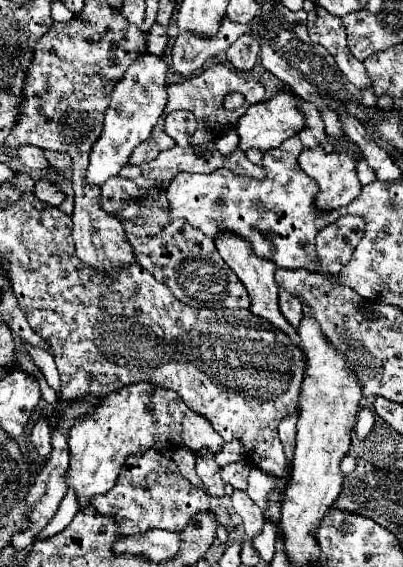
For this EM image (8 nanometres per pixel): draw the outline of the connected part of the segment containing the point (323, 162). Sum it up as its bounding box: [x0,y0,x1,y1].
[299,145,361,211]

